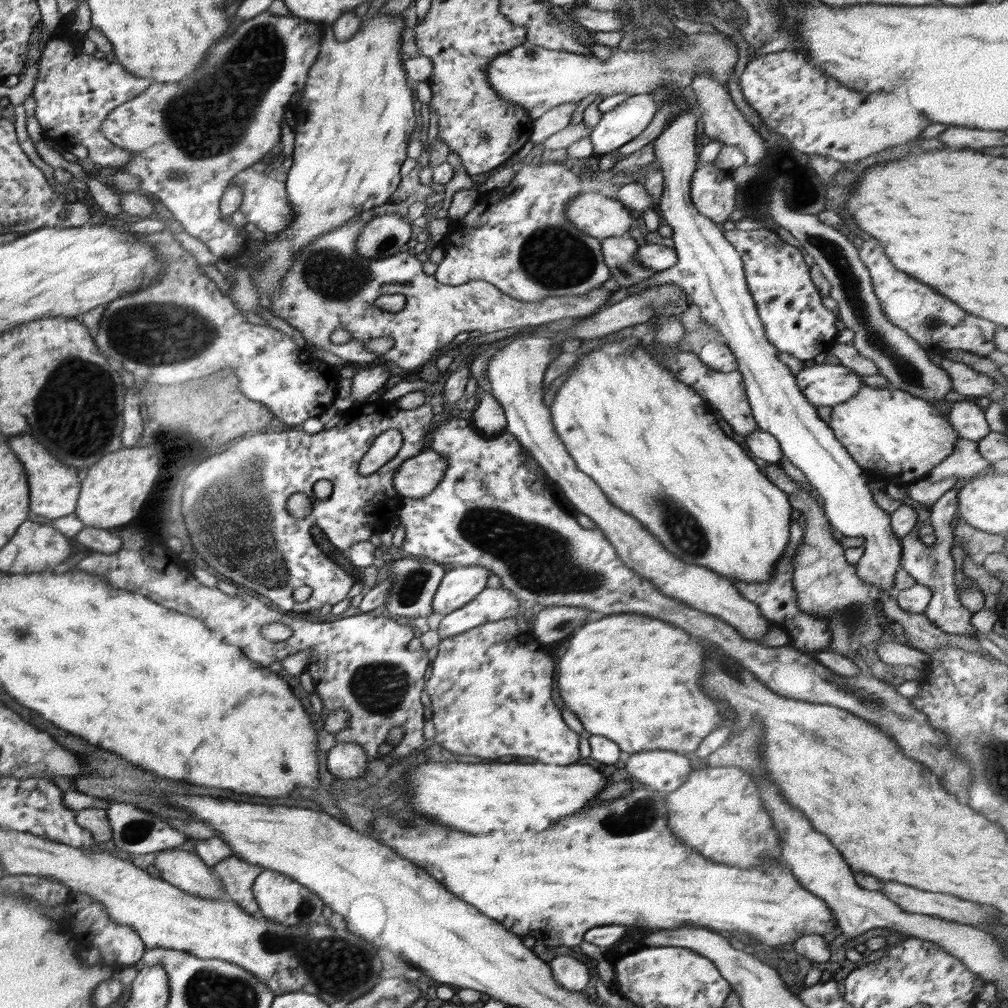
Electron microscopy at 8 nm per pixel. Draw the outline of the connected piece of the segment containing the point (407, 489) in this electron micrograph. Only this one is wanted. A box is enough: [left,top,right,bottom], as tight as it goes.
[394,448,448,499]

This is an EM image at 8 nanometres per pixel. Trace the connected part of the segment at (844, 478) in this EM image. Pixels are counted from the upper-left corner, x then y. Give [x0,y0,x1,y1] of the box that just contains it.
[632,110,901,593]

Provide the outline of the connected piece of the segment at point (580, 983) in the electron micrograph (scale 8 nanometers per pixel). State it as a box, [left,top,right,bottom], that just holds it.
[548,955,591,992]

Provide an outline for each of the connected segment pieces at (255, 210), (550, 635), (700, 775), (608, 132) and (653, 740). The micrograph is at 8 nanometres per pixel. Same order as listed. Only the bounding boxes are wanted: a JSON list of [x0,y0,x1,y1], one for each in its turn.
[[228,160,294,234],[532,606,588,648],[666,766,779,866],[589,93,656,155],[558,614,724,754]]

